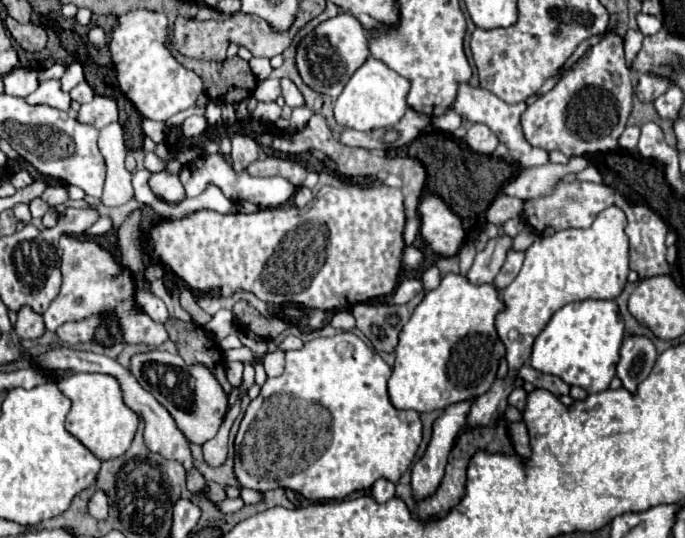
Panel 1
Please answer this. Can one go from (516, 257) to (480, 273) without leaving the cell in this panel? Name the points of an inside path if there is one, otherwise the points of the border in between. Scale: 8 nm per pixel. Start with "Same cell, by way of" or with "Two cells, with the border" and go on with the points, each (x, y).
Two cells, with the border (493, 284), (496, 275), (498, 275), (506, 260), (508, 251), (512, 248)

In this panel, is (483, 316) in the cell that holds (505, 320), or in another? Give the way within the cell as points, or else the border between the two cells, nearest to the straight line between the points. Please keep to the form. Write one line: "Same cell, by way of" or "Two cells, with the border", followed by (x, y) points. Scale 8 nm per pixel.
Two cells, with the border (499, 290), (499, 296), (504, 302), (504, 308), (503, 311), (496, 315), (495, 326), (498, 337), (505, 347), (505, 357)

